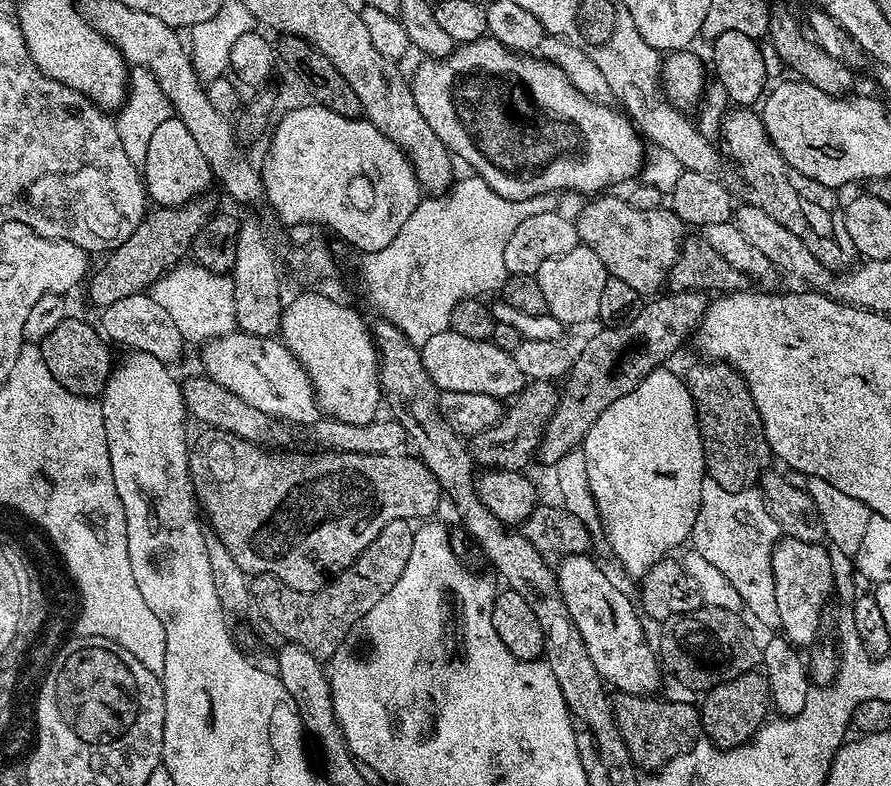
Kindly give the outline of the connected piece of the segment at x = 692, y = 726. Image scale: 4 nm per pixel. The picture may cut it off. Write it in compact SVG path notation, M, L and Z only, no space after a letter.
M630 696L612 700L612 713L618 730L630 750L630 758L640 770L659 770L678 753L686 752L701 735L700 710L684 700L656 700L649 696Z

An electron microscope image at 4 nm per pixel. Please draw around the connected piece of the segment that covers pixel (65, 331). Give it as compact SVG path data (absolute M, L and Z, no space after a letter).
M64 319L44 340L41 340L38 347L46 367L50 369L50 374L58 378L63 388L79 396L96 398L108 385L108 376L112 373L114 359L112 360L113 349L109 341L93 325L92 328L84 320Z

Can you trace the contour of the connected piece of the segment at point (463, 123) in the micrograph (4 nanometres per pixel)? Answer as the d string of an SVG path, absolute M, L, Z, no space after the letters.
M491 38L475 40L469 44L453 47L452 52L443 58L424 58L421 61L421 64L416 68L416 73L410 76L410 83L414 94L414 102L418 102L418 110L422 110L422 118L426 118L426 122L430 122L430 130L434 130L434 134L438 134L438 138L447 146L449 153L457 161L465 160L472 167L469 169L475 175L481 176L490 186L490 190L502 194L502 198L525 200L535 196L576 191L600 194L611 189L608 188L611 184L620 184L623 180L630 179L635 172L637 175L641 171L646 159L646 144L638 135L635 124L628 119L627 115L617 111L615 107L612 107L613 109L607 108L606 105L599 104L599 99L577 92L572 81L557 64L550 64L547 60L537 58L532 54L511 52L506 46L502 46L497 40Z

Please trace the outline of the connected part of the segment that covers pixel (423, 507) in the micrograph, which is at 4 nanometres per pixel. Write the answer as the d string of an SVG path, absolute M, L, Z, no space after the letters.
M204 430L204 433L200 437L193 439L190 444L190 451L188 453L188 479L192 481L192 491L198 501L199 507L202 509L203 515L206 517L208 515L208 520L212 523L211 531L219 538L222 542L222 546L226 546L226 550L230 550L231 557L234 558L234 562L238 564L240 569L245 572L245 574L258 574L258 575L273 575L274 578L278 578L286 586L290 586L294 590L299 592L316 592L319 588L324 588L330 583L333 578L338 575L342 570L346 570L347 567L351 566L356 558L362 554L370 542L378 536L378 534L383 530L388 522L394 522L395 520L406 520L409 522L415 521L415 516L422 516L420 518L428 518L432 515L431 512L435 510L436 503L442 500L442 493L440 490L440 483L434 478L434 474L425 466L425 464L420 461L419 458L413 458L411 455L402 456L403 454L387 454L387 455L368 455L366 453L348 453L348 452L336 452L329 450L320 450L316 453L317 456L296 456L293 460L283 460L280 456L267 456L267 451L261 450L257 445L252 444L250 441L243 440L240 437L236 437L233 433L219 432L215 430Z

